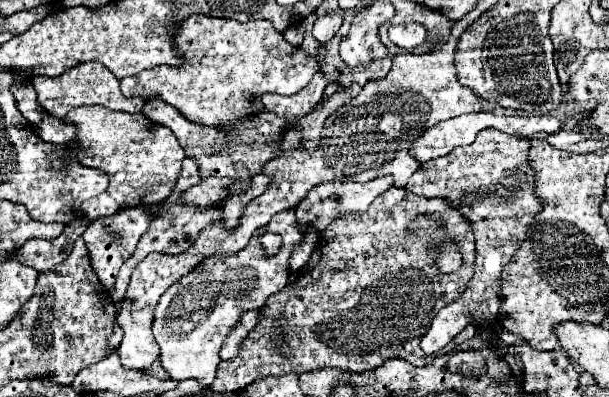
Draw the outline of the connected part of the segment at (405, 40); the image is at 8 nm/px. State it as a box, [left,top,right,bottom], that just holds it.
[388,23,427,52]

